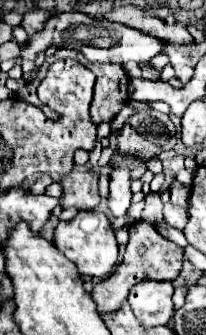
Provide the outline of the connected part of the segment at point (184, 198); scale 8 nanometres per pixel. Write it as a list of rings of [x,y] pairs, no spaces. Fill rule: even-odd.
[[[179,181],[171,183],[171,203],[177,207],[187,207],[189,201],[189,187],[181,185]]]

